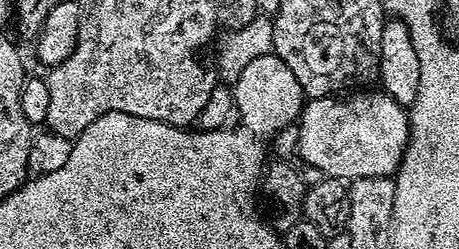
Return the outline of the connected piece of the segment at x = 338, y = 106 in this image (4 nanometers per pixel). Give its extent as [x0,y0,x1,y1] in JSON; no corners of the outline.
[297,91,410,179]

